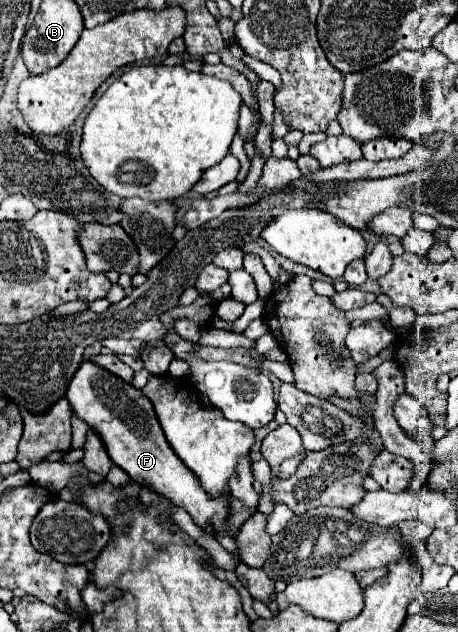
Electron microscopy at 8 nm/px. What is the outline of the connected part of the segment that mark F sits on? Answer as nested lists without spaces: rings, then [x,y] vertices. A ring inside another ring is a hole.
[[[84,359],[68,385],[66,399],[70,401],[76,417],[102,439],[114,465],[124,469],[132,481],[140,485],[144,483],[148,489],[186,509],[198,527],[204,527],[204,523],[210,521],[214,531],[232,535],[232,531],[224,525],[228,517],[228,499],[208,499],[208,495],[204,495],[202,487],[196,483],[196,475],[192,475],[192,471],[188,471],[188,467],[176,459],[172,447],[168,447],[152,403],[142,395],[140,389],[124,383],[124,379],[112,375],[104,367]]]

